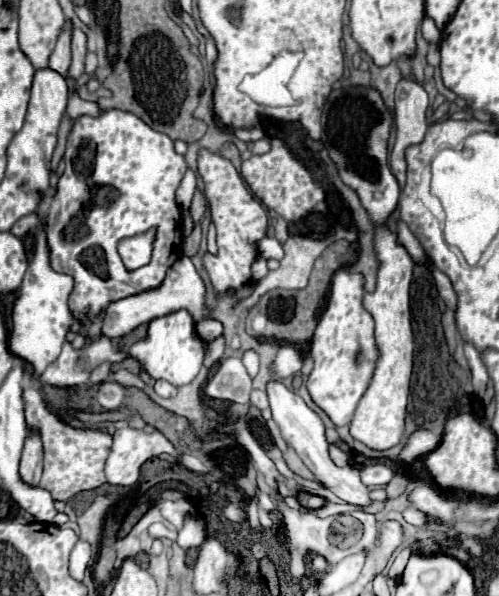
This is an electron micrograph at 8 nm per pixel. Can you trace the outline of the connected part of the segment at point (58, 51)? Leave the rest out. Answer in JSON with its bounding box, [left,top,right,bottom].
[50,21,72,79]

